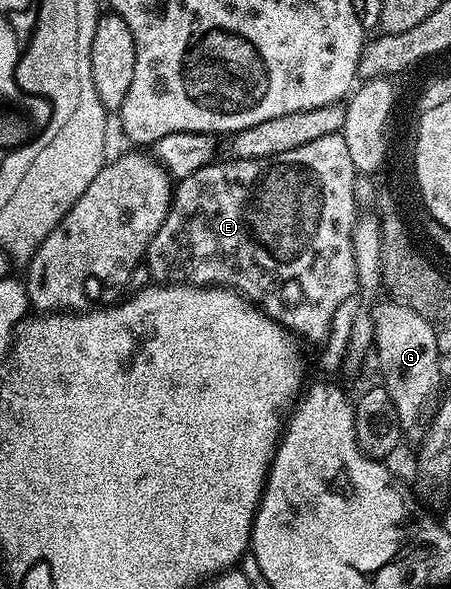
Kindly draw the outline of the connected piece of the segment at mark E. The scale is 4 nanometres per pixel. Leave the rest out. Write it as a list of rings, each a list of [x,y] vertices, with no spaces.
[[[339,133],[328,134],[316,141],[305,142],[294,150],[272,154],[270,157],[258,157],[251,160],[235,159],[232,164],[205,164],[200,170],[188,174],[188,178],[177,181],[174,197],[170,203],[168,214],[164,218],[164,226],[156,230],[156,238],[148,246],[144,264],[150,268],[151,277],[159,284],[195,284],[197,288],[233,288],[245,296],[247,300],[261,307],[267,316],[282,325],[295,337],[303,336],[306,340],[325,341],[330,333],[333,315],[336,308],[350,296],[359,291],[357,280],[356,254],[353,253],[353,230],[359,220],[358,205],[353,194],[356,189],[353,180],[356,175],[352,168],[352,157],[348,154],[348,142]]]

